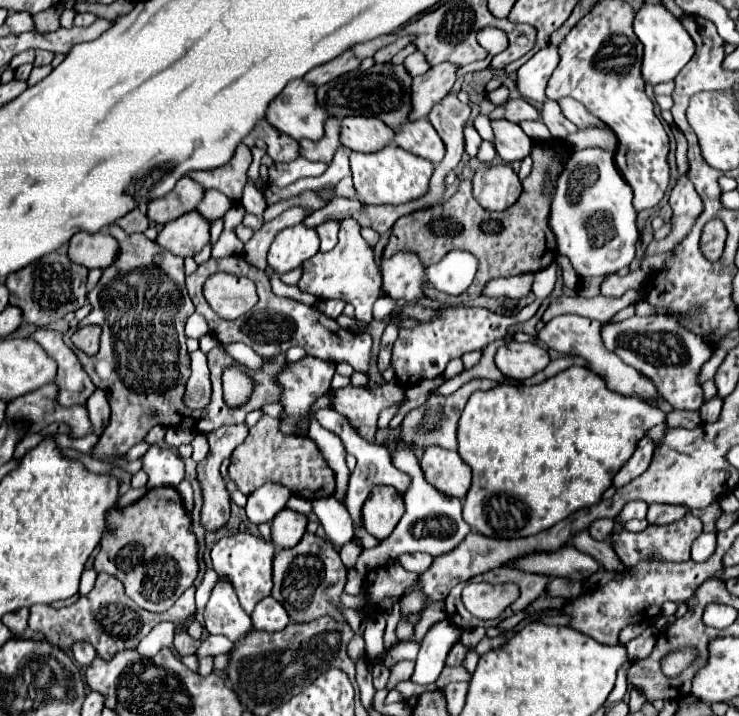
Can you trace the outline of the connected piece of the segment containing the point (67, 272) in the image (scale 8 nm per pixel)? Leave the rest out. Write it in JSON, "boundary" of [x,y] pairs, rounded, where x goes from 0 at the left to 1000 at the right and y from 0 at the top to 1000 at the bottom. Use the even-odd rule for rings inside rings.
{"boundary":[[[69,352],[55,363],[18,380],[9,385],[9,402],[15,408],[12,422],[28,430],[31,444],[39,453],[61,455],[74,447],[83,447],[88,439],[107,433],[118,422],[118,374],[99,369],[91,355]]]}

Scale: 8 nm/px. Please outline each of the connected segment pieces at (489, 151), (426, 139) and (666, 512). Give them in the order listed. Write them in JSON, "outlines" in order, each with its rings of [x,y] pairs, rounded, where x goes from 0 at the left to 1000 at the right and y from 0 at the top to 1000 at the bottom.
{"outlines":[[[[654,198],[651,207],[648,207],[648,215],[645,215],[645,223],[654,226],[654,229],[662,229],[670,218],[673,218],[673,212],[670,212],[667,198]]],[[[575,165],[543,176],[535,187],[535,198],[551,212],[583,223],[586,229],[597,226],[597,221],[602,218],[602,201],[597,198],[597,190],[586,179],[586,173]]],[[[881,704],[876,715],[878,732],[908,732],[913,726],[922,726],[932,709],[927,707],[908,707],[908,704]]]]}

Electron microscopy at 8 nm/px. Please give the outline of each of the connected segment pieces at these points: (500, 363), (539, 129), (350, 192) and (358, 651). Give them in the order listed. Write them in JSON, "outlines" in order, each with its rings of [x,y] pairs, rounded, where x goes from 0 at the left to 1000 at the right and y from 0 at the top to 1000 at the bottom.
{"outlines":[[[[689,478],[675,483],[670,494],[670,511],[689,528],[710,531],[743,508],[743,494],[727,480]]],[[[705,170],[705,179],[710,182],[710,187],[716,187],[719,193],[724,193],[724,196],[740,196],[740,193],[746,193],[746,184],[743,184],[743,179],[735,173],[735,170]]],[[[467,249],[464,254],[459,254],[459,257],[453,260],[453,265],[456,265],[456,268],[451,268],[451,271],[453,271],[451,277],[456,277],[456,274],[478,277],[478,274],[480,274],[480,263],[478,263],[478,251],[475,251],[475,249]]],[[[480,888],[475,897],[472,897],[472,916],[483,925],[491,913],[494,913],[494,894],[491,894],[491,888]]]]}

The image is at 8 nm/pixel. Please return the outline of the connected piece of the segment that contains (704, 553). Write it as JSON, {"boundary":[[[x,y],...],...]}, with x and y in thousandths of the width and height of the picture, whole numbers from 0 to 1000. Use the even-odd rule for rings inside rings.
{"boundary":[[[970,743],[949,746],[943,751],[943,757],[938,757],[938,774],[935,774],[935,779],[940,785],[954,785],[968,771],[968,754],[970,754]]]}

